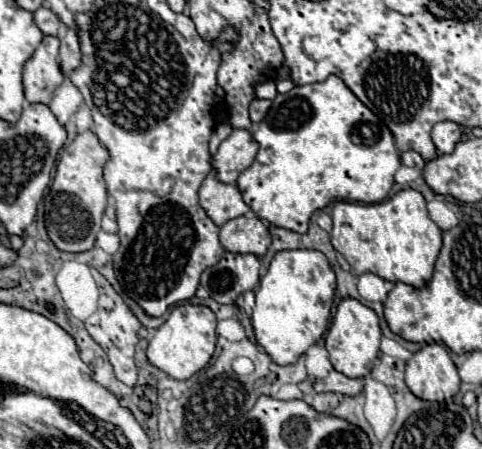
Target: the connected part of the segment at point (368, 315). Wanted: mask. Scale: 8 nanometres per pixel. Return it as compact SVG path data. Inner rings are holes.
M345 298L337 306L331 328L325 334L325 348L329 352L329 360L335 370L347 374L349 378L363 378L369 376L369 372L373 370L375 358L379 354L379 340L381 340L381 328L377 314L359 300Z

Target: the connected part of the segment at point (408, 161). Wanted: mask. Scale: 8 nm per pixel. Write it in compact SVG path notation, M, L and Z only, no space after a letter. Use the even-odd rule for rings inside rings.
M409 150L409 152L401 152L401 164L403 164L403 166L417 168L417 170L423 170L423 166L425 166L425 160L423 160L423 158L421 158L417 152Z

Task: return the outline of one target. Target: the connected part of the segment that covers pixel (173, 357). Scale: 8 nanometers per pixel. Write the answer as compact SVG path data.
M195 304L175 306L169 318L165 320L165 324L155 330L155 336L149 342L147 348L149 362L175 380L191 378L195 372L203 370L209 364L215 352L215 344L217 344L215 326L217 326L217 318L207 306L195 306Z

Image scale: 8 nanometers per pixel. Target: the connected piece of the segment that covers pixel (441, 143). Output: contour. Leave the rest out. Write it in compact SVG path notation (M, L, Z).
M443 120L443 122L437 122L431 130L431 138L433 138L433 144L437 146L437 150L441 154L451 154L455 144L461 140L461 126L451 122L451 120Z

